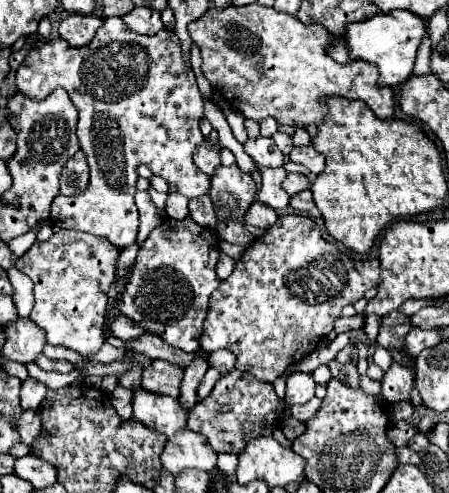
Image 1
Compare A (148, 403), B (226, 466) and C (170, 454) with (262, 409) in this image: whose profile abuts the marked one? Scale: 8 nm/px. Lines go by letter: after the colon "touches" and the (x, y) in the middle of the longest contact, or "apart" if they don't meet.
A: touches (187, 419)
B: touches (228, 453)
C: touches (205, 437)

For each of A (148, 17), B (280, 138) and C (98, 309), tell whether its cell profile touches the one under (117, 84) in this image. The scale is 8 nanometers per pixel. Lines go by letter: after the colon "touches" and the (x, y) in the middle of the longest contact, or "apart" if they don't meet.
A: touches (137, 32)
B: apart
C: touches (95, 235)

